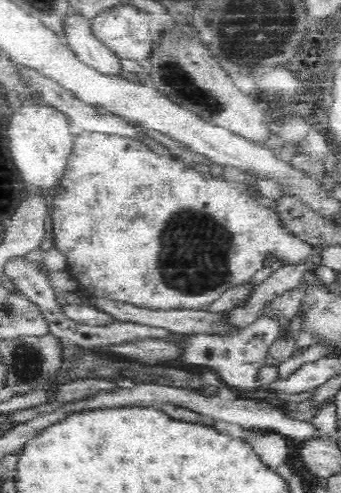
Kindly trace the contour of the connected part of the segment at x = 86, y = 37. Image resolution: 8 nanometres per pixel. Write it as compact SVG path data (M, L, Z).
M72 16L66 23L66 44L82 64L102 76L123 78L122 62L93 37L89 27L90 20Z

